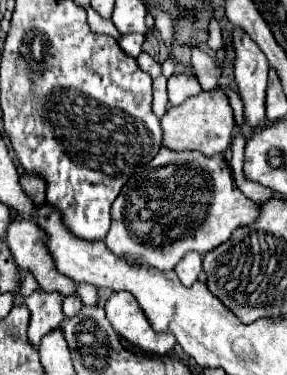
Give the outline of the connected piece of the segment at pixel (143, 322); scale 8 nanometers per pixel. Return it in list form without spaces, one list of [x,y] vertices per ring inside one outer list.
[[[114,292],[108,302],[106,302],[106,316],[110,320],[110,324],[114,326],[114,330],[128,340],[130,344],[152,352],[152,354],[168,354],[176,340],[172,338],[172,334],[166,332],[156,332],[148,318],[144,316],[142,308],[136,304],[136,300],[132,298],[132,294],[128,292]]]

